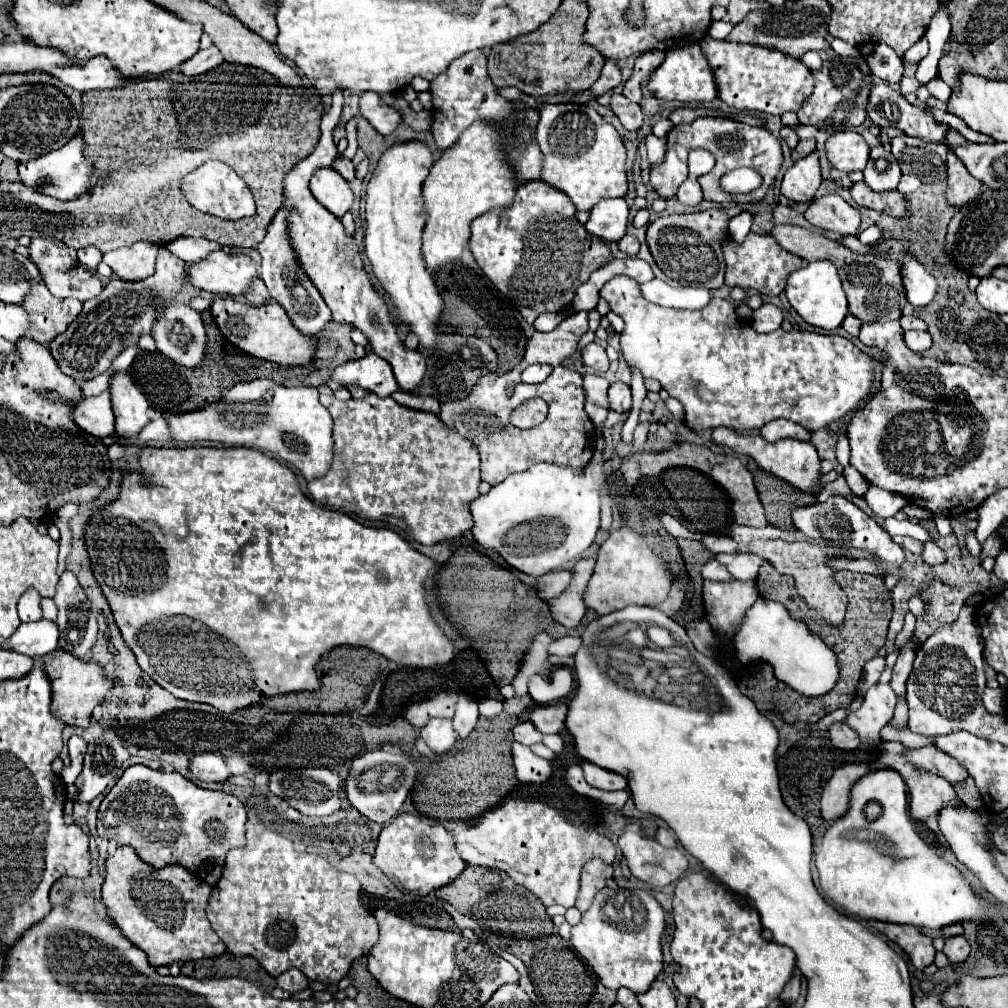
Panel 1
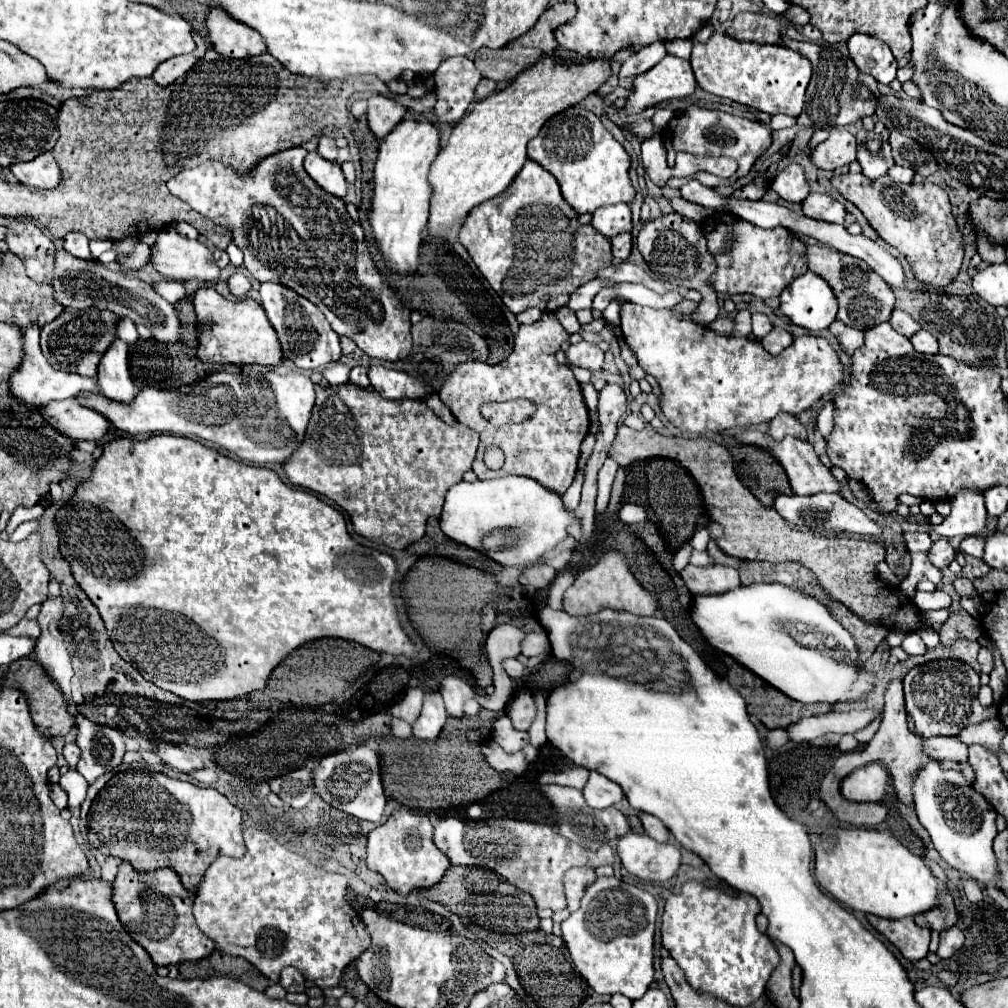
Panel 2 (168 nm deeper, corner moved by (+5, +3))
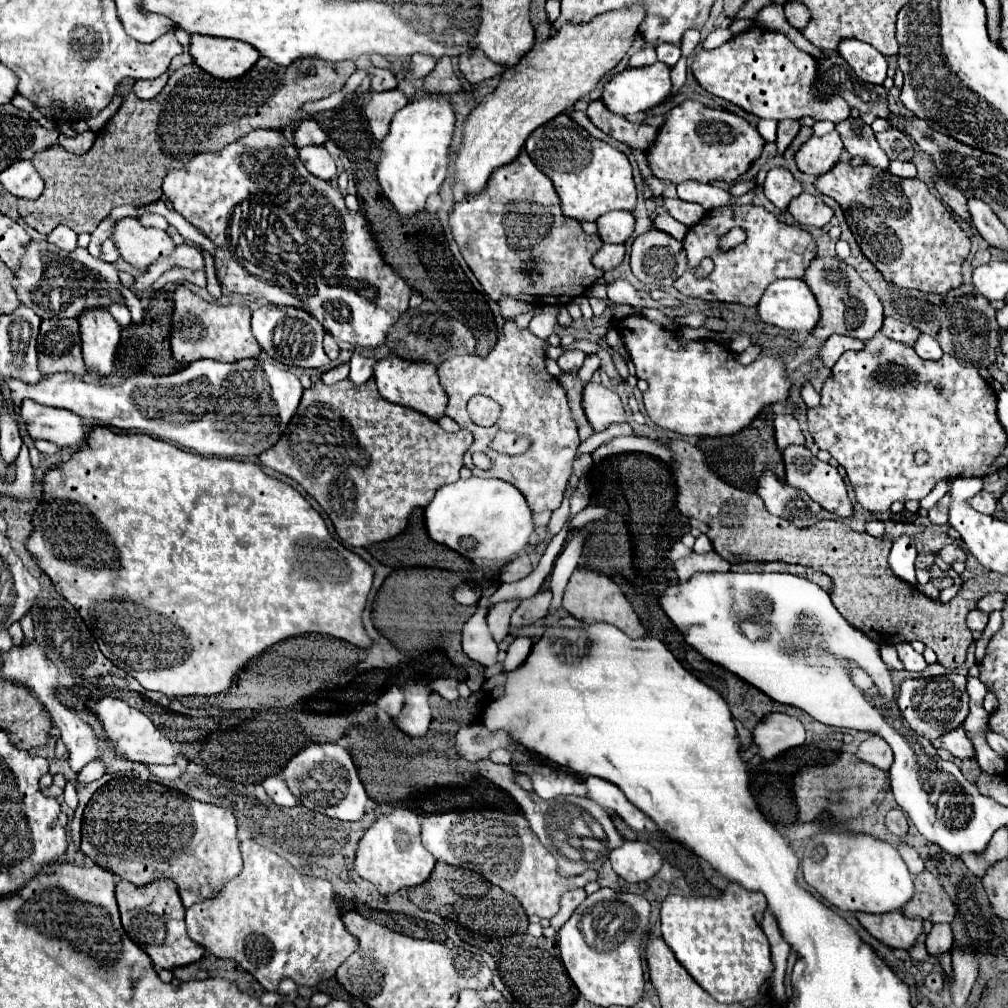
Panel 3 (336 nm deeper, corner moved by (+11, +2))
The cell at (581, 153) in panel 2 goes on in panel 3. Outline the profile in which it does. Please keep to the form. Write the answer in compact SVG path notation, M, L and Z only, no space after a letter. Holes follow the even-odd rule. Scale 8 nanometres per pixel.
M566 114L536 128L528 136L524 148L538 170L552 180L562 202L562 212L568 218L574 218L576 222L596 222L596 218L610 210L632 212L636 208L636 184L626 154L592 138Z

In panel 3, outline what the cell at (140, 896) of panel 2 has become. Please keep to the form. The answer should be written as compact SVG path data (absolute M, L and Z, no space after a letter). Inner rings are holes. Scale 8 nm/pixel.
M120 880L116 884L116 898L122 916L122 926L130 940L138 944L154 962L154 970L172 970L178 966L192 964L204 956L204 948L196 944L184 926L184 906L178 896L176 884L170 880L156 880L142 888Z

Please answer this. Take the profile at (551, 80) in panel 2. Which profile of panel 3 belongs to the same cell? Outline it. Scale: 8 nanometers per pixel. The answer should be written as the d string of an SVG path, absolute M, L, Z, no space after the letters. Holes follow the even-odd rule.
M630 6L630 10L604 12L590 22L568 22L548 40L536 42L534 50L524 58L524 62L520 62L520 66L506 70L498 88L472 110L464 124L454 180L466 184L466 194L480 194L494 168L510 164L532 130L558 114L564 114L576 100L588 94L600 78L624 58L638 36L642 20L644 8Z

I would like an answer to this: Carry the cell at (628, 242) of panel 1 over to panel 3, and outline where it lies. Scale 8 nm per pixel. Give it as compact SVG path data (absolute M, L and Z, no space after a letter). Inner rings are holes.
M604 244L592 256L592 264L606 274L606 272L614 270L622 262L622 258L624 258L624 244Z

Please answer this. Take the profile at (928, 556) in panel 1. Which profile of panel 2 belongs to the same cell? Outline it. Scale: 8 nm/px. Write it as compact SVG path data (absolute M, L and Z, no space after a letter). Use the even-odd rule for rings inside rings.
M940 539L940 541L932 543L932 549L930 549L928 557L930 557L932 565L936 565L936 567L948 567L950 561L956 557L956 551L950 547L950 543L946 539Z

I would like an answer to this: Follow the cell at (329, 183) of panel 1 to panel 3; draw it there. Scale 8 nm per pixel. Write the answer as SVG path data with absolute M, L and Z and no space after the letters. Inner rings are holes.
M304 146L300 148L300 160L310 174L322 180L332 180L336 176L336 164L324 146Z

